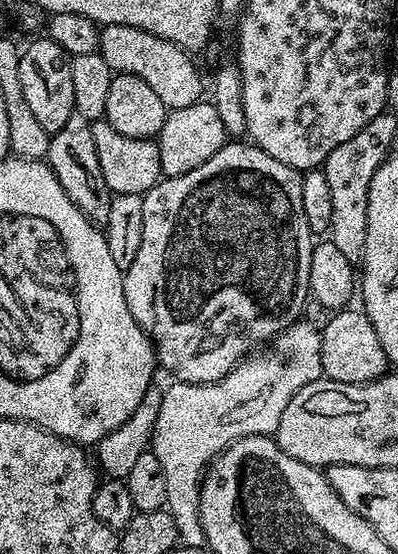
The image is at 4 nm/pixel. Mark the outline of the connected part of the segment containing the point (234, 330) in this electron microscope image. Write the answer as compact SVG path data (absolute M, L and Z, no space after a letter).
M243 142L224 144L221 150L217 150L217 154L213 154L213 158L209 158L209 162L197 166L197 170L189 170L189 174L180 176L168 176L165 183L154 184L148 192L143 193L141 246L137 249L137 258L133 258L133 266L129 266L129 270L122 273L121 276L125 302L135 321L151 337L158 363L162 367L164 364L175 375L174 379L184 384L212 384L225 378L237 365L243 363L254 353L251 352L254 348L259 348L262 344L267 343L270 345L272 341L282 336L292 324L302 317L299 315L302 314L303 307L309 304L311 294L309 262L315 244L311 227L305 218L305 205L301 202L303 173L293 166L285 166L285 162L277 162L277 158L273 158L273 154L265 154L265 150L261 150L253 142L239 143Z

